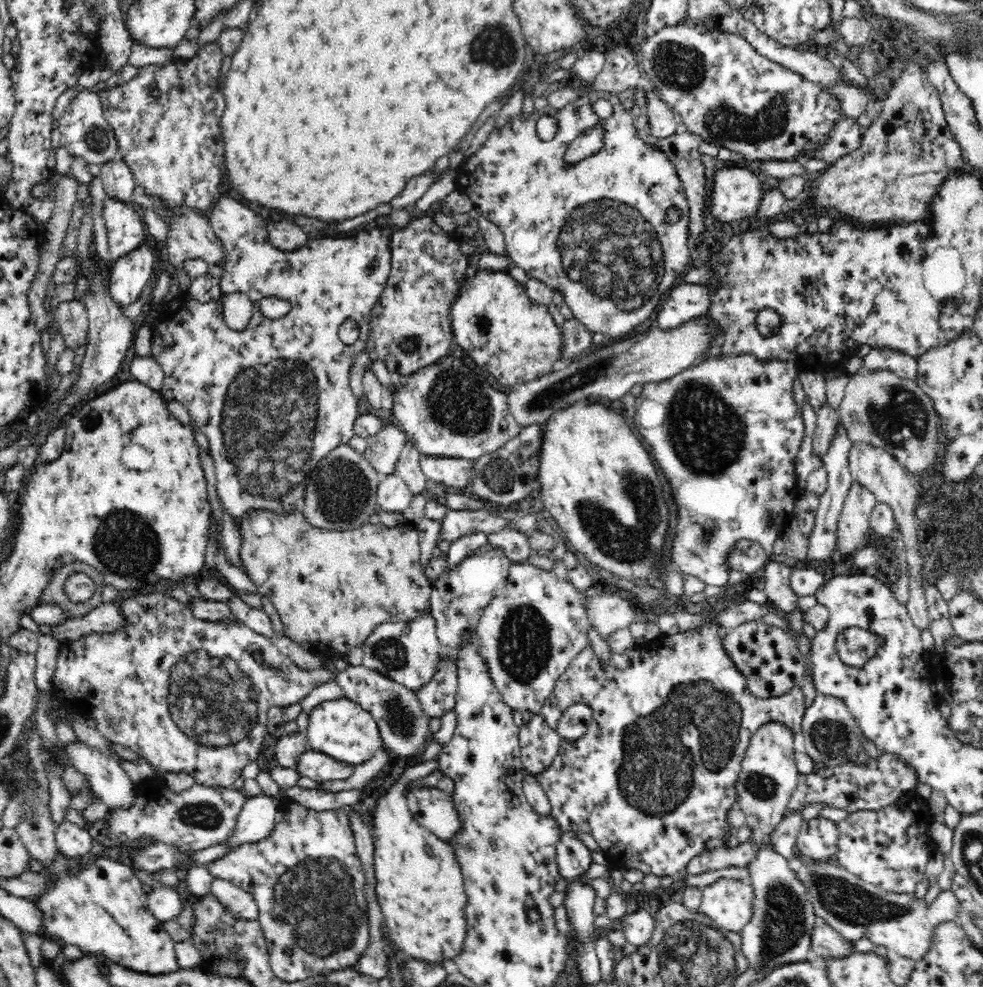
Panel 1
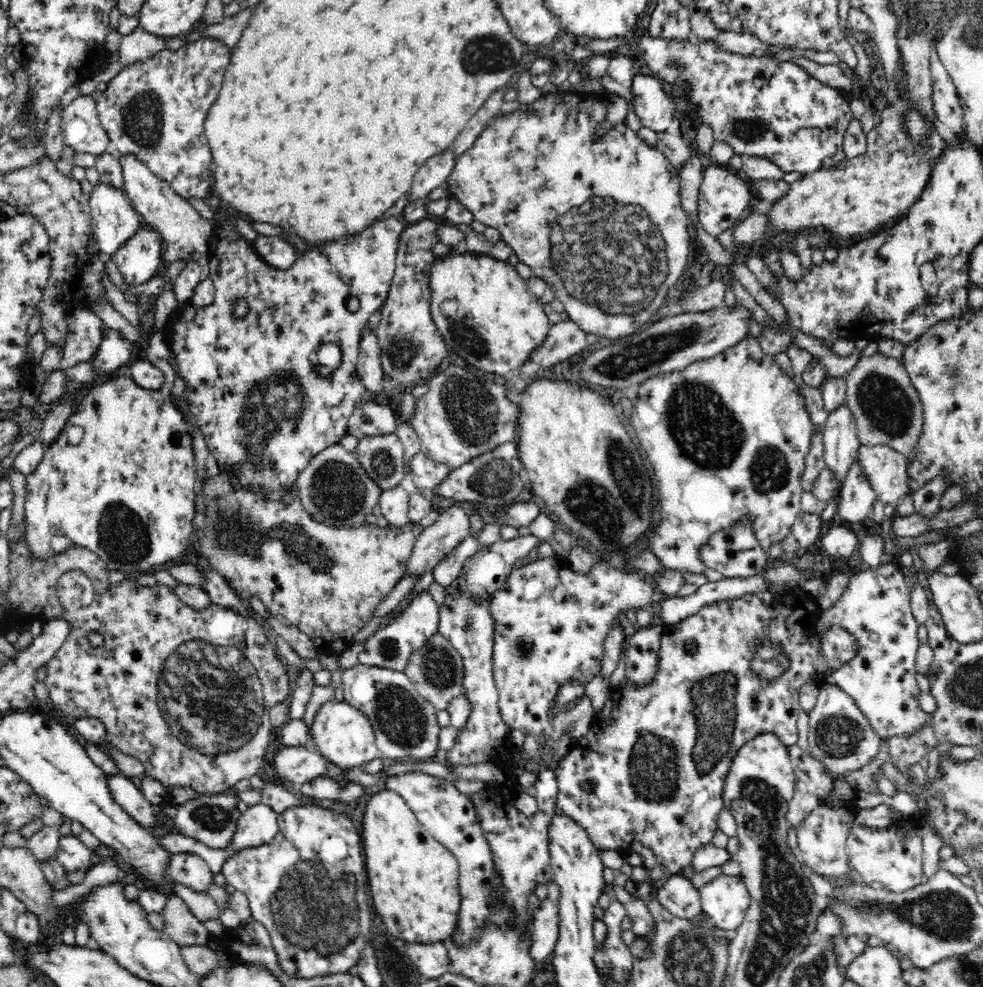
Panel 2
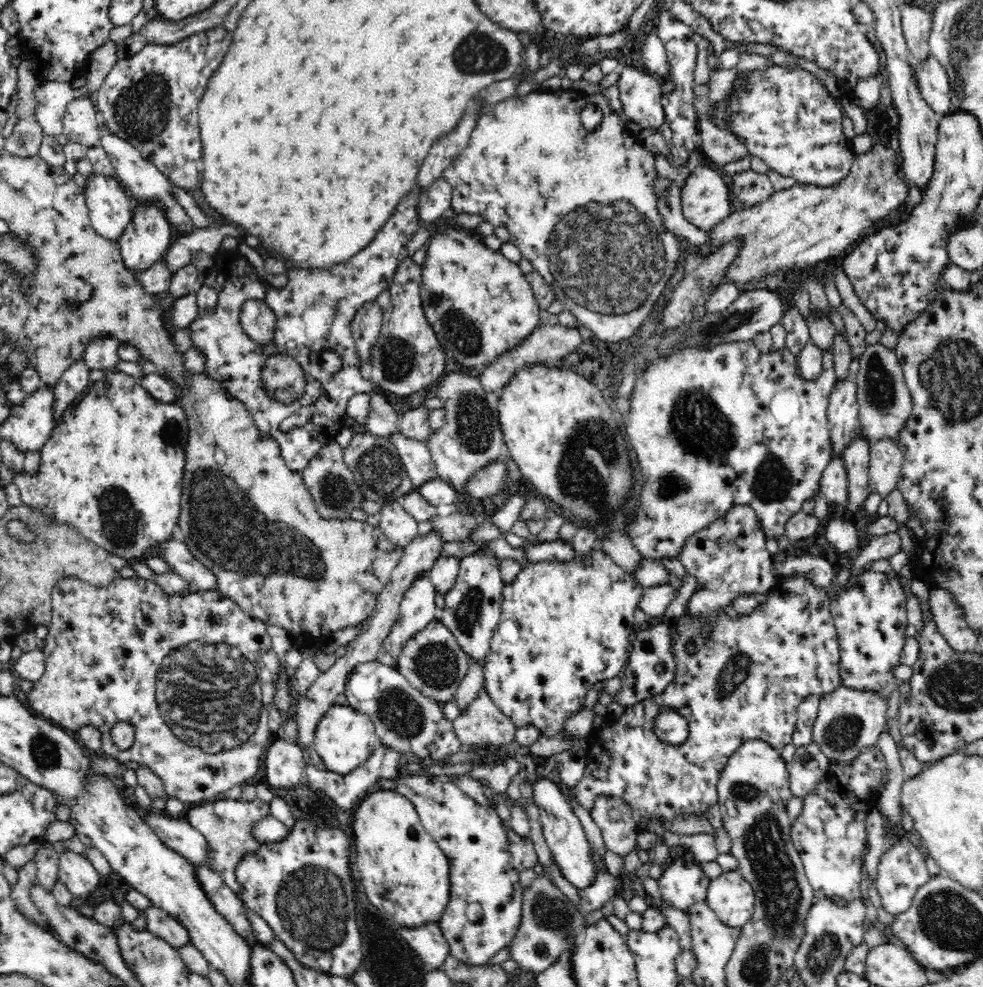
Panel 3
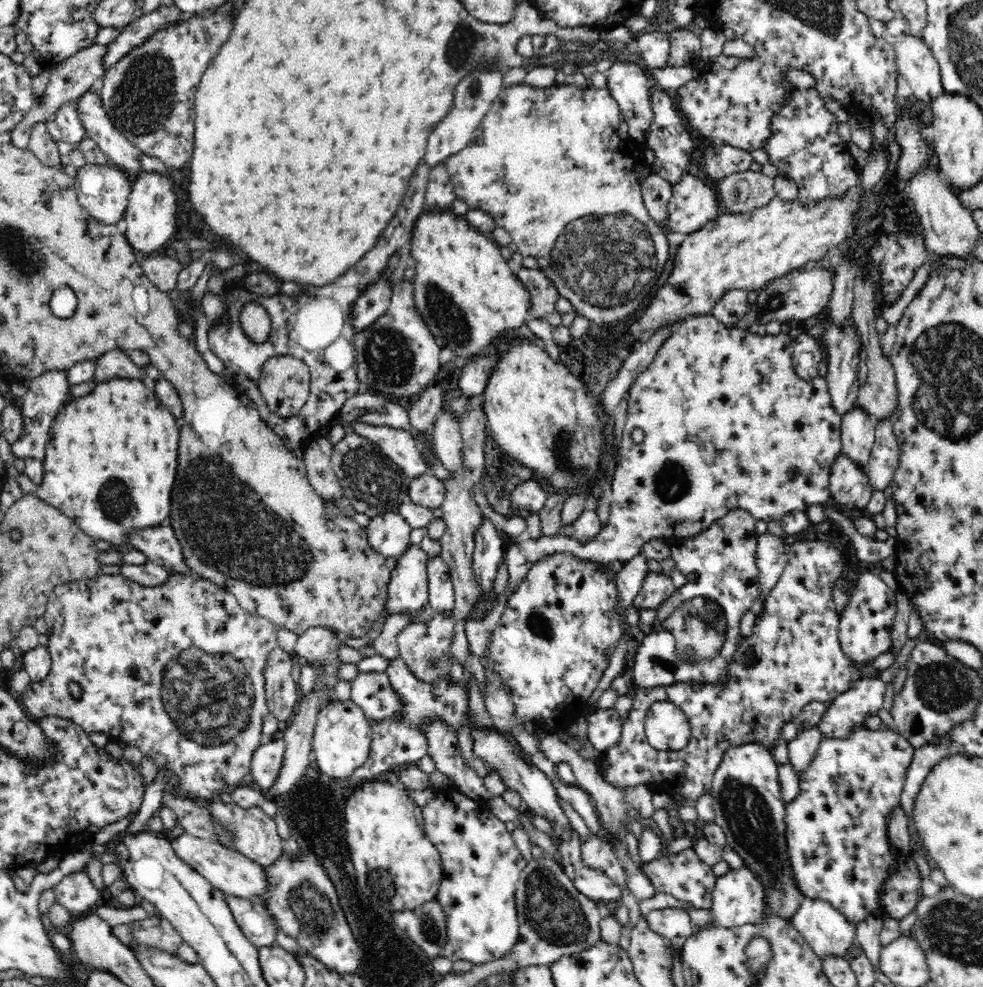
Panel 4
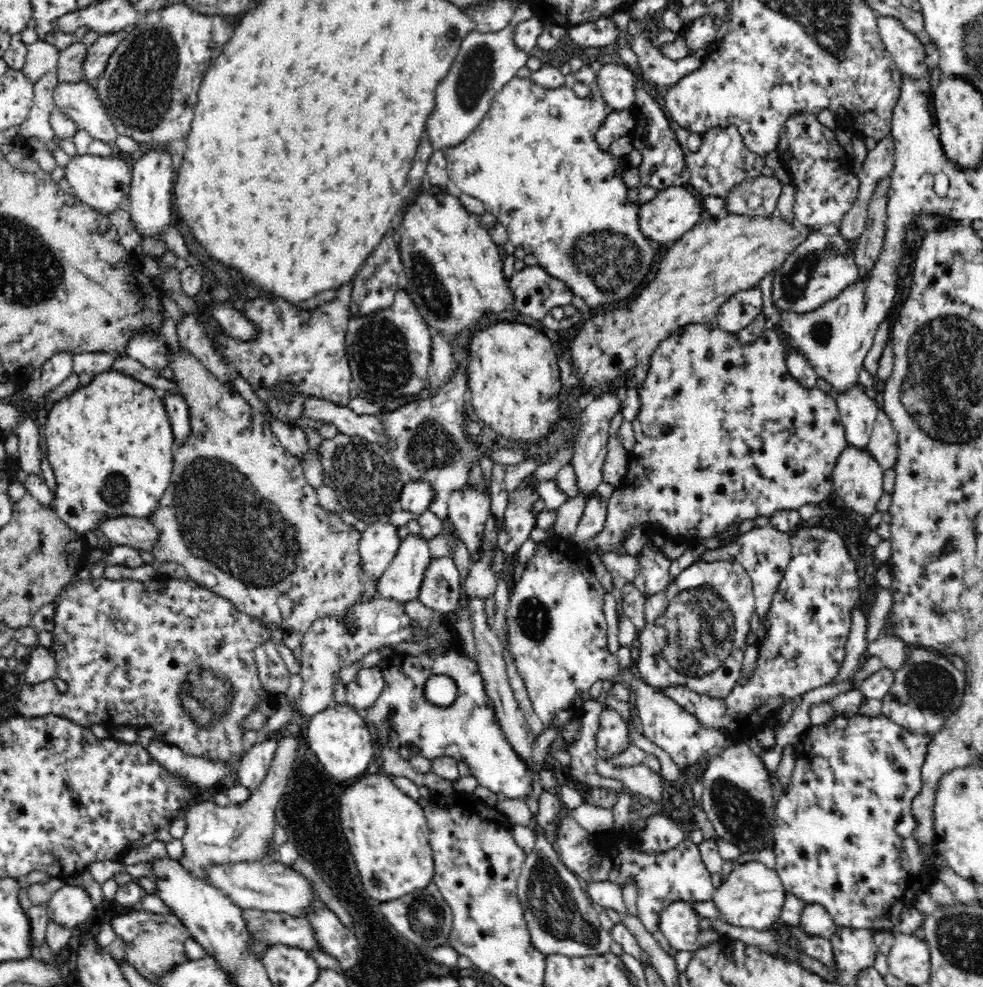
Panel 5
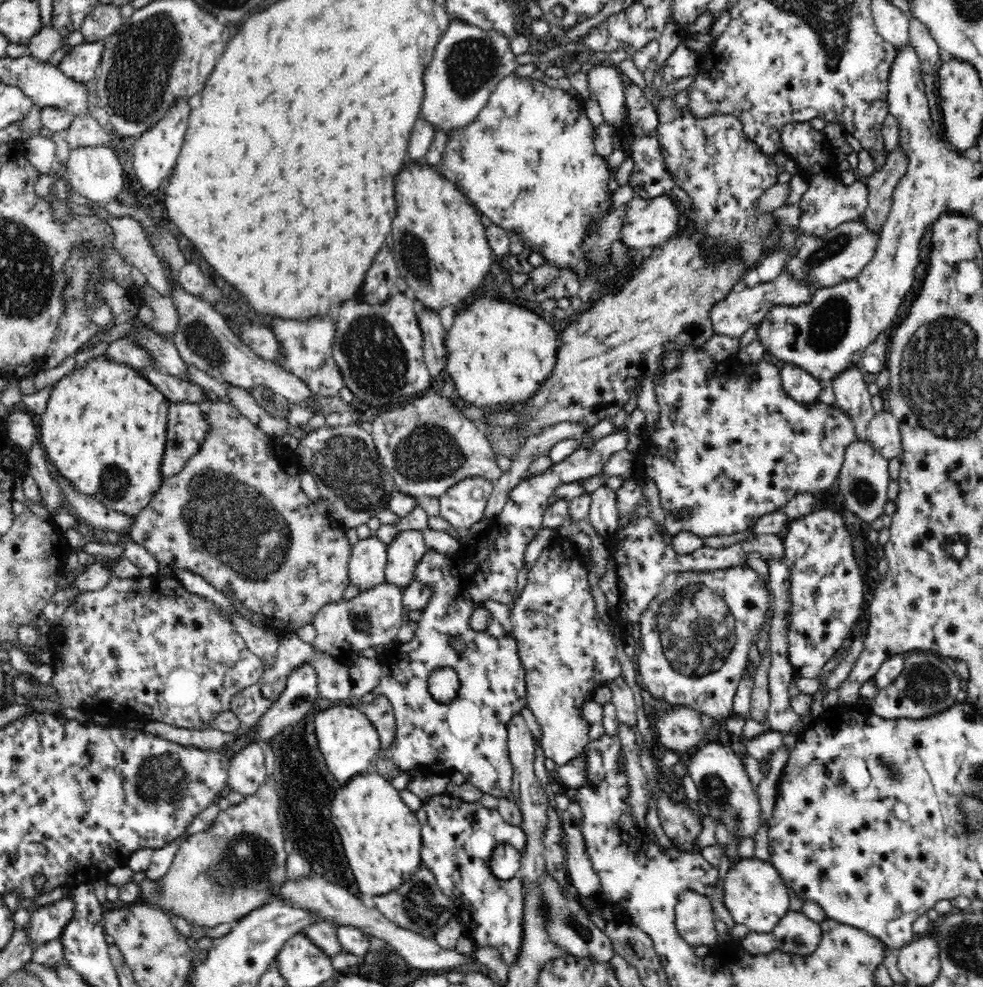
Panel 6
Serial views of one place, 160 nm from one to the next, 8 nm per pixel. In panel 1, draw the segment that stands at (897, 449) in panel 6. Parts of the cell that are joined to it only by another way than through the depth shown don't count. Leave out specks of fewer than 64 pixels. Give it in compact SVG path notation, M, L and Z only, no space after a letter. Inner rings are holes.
M856 441L851 443L847 452L848 468L851 477L858 484L861 484L864 489L868 489L872 494L875 494L877 502L884 502L892 506L895 520L900 526L900 533L905 545L903 556L907 563L907 573L909 580L910 596L907 606L907 612L910 619L914 622L918 631L929 628L928 606L926 605L926 594L924 588L924 580L922 577L923 561L919 554L918 547L918 530L921 521L916 514L918 508L917 498L918 489L920 488L918 479L914 473L907 470L894 459L891 454L885 449L876 445ZM915 476L915 477L914 477Z

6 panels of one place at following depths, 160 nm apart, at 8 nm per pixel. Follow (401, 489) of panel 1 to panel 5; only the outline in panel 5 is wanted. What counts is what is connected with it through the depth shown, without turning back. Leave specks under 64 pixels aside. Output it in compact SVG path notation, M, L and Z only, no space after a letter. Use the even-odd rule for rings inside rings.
M388 519L367 523L367 528L361 532L359 540L362 567L366 568L374 579L380 579L396 556L400 544L402 537L398 525Z

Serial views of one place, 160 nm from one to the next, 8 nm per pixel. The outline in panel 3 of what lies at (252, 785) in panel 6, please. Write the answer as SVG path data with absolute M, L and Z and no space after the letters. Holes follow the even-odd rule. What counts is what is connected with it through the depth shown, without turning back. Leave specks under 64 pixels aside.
M288 737L273 740L266 750L264 781L270 788L286 788L300 784L305 778L305 771L310 765L302 745Z

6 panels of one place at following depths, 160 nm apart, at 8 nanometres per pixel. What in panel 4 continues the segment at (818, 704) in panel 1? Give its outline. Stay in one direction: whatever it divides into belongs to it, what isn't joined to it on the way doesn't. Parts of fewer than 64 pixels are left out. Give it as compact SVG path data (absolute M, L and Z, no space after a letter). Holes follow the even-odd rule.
M857 676L852 686L846 692L827 702L828 705L818 725L820 735L824 739L838 741L844 741L852 737L855 731L866 727L866 720L870 718L868 714L877 714L878 710L882 708L884 692L886 692L886 684L879 677Z

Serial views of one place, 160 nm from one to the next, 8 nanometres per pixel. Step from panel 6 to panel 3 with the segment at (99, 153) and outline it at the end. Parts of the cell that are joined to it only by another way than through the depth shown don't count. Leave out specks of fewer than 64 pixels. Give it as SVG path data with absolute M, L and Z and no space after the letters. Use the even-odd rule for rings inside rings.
M98 174L88 176L88 180L83 187L86 195L86 204L89 212L91 227L106 241L117 242L124 234L126 226L129 226L134 216L134 209L138 202L132 199L128 192L122 187L114 177L108 178Z

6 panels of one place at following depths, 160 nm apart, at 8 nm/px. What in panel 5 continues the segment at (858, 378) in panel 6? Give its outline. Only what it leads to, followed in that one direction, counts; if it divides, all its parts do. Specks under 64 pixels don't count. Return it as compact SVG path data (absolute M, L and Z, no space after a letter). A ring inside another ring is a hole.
M859 383L849 392L837 396L837 405L849 446L866 449L880 411L875 402L867 396L864 386Z

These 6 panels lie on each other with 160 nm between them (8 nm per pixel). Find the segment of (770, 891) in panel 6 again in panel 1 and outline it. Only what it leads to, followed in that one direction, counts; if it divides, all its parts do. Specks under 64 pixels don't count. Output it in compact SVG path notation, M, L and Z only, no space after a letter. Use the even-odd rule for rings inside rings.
M720 878L702 888L701 912L713 919L718 929L741 933L750 922L754 889L749 881Z

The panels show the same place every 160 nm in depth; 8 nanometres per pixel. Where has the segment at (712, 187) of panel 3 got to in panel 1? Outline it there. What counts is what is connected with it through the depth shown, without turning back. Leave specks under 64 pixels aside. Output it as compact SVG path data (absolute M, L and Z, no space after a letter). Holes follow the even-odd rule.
M735 167L720 169L715 172L714 188L709 197L709 214L718 222L732 222L735 220L747 220L755 216L760 210L762 198L764 198L764 184L754 170L748 167Z

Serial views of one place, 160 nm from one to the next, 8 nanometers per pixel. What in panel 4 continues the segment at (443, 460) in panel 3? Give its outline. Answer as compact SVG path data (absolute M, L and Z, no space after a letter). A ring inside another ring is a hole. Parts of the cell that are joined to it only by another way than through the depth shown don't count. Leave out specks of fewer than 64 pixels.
M464 396L468 402L468 410L462 416L458 416L462 443L461 465L455 471L450 471L448 480L445 482L446 494L441 507L443 510L442 518L446 521L447 527L444 536L439 540L442 546L440 556L448 565L454 584L455 606L452 610L452 617L458 618L458 620L467 619L474 604L480 600L480 587L476 585L476 580L471 574L471 566L476 544L476 532L480 530L480 526L486 518L480 506L474 501L474 490L487 473L485 465L486 442L491 434L488 419L484 422L484 418L486 418L485 402L474 398L474 396Z

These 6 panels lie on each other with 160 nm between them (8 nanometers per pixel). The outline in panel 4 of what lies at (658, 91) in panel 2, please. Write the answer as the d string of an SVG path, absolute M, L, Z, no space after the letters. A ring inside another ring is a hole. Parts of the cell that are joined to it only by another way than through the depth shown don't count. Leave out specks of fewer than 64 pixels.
M628 62L614 64L606 73L608 90L617 100L623 119L629 125L628 137L640 143L655 122L653 88L648 74Z

